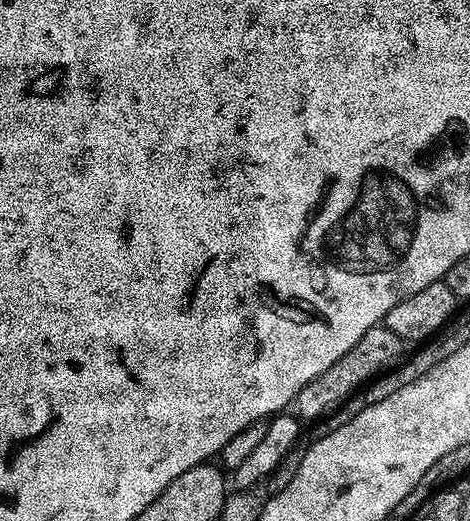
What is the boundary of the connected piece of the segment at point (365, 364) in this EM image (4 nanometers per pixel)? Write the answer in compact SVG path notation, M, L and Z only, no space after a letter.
M386 324L372 327L364 335L364 339L360 339L360 343L356 343L356 347L352 347L352 351L348 351L348 355L336 359L336 363L332 363L332 367L328 367L328 371L316 375L316 379L312 379L312 383L303 387L300 395L296 395L292 406L293 412L303 422L314 421L317 417L332 412L337 405L344 404L358 388L357 393L367 383L374 381L383 371L397 366L404 357L402 349L404 349L404 343L400 339L400 335L392 335L392 331L388 331Z

